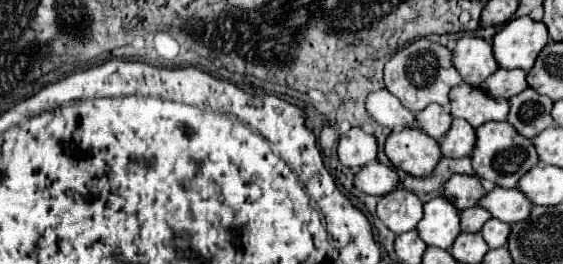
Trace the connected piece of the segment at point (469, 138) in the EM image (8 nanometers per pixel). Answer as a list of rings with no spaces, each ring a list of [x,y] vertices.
[[[454,120],[450,130],[438,142],[444,158],[470,156],[470,150],[474,148],[474,128],[462,120]]]

